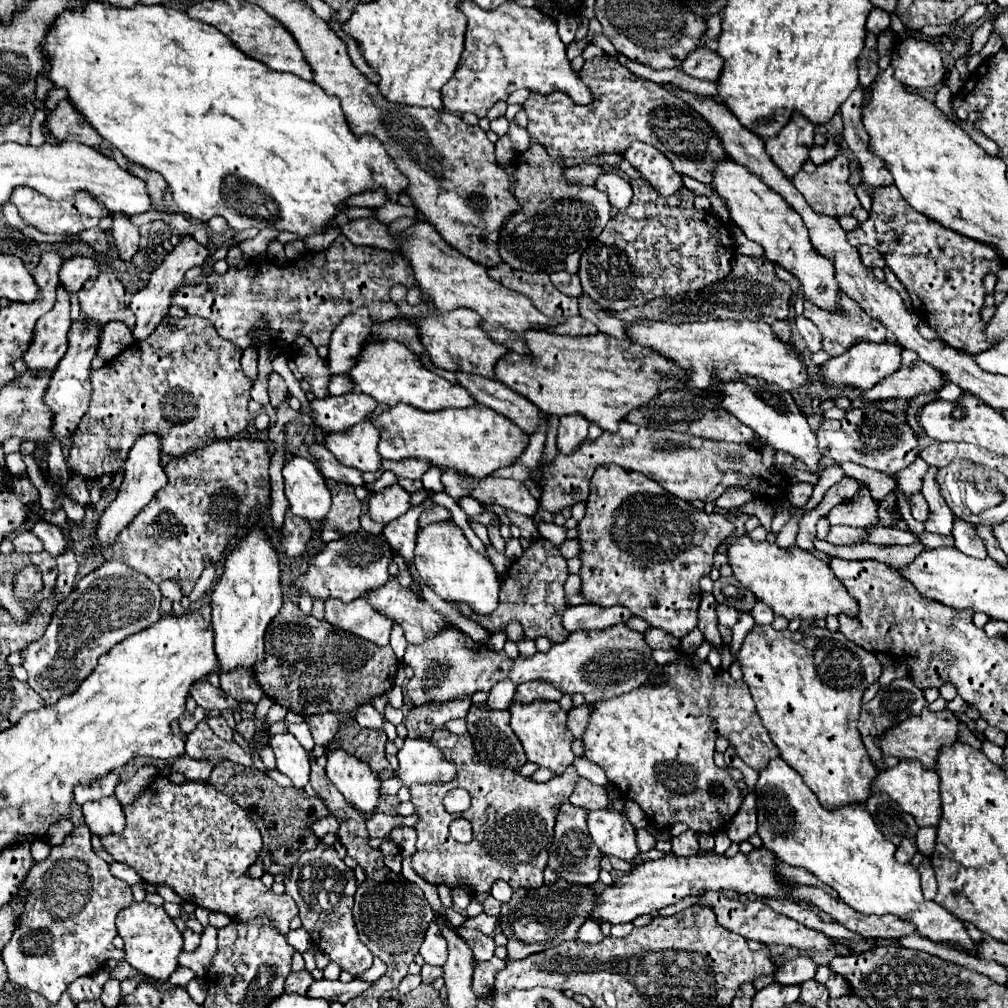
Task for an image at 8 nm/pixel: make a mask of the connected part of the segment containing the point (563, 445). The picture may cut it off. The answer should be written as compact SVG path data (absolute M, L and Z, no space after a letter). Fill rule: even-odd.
M581 414L561 416L561 426L557 432L557 448L561 452L573 452L587 438L589 422Z

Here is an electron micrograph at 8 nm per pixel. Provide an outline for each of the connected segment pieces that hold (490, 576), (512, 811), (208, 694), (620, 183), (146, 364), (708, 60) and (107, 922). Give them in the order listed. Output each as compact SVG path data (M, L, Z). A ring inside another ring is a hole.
M437 522L417 532L415 568L421 580L443 600L467 604L481 616L489 616L499 604L499 580L493 564L471 548L465 534L453 522Z
M447 728L435 730L431 736L447 760L453 762L457 776L449 784L413 784L411 802L419 814L417 854L413 858L415 872L431 884L447 884L465 892L489 892L495 880L505 880L515 892L535 890L543 886L543 870L547 866L547 850L553 842L555 816L559 806L569 802L579 776L575 766L569 766L561 776L549 782L531 782L511 768L493 766L483 760L473 748L469 734L453 734ZM449 788L465 788L471 794L471 808L461 816L473 824L473 842L459 844L449 836L453 814L443 808L443 796Z
M199 680L191 686L191 698L197 702L197 706L205 710L225 710L225 708L237 708L239 702L233 700L231 696L225 696L221 688L215 688L209 684L209 680Z
M601 174L595 182L595 188L605 192L607 198L609 198L609 204L613 208L619 208L619 210L627 208L629 202L631 202L631 196L633 196L629 180L621 178L617 174Z
M165 316L157 330L143 340L141 344L131 346L131 362L129 356L115 358L107 362L103 368L91 372L93 382L93 396L89 410L81 418L77 432L73 432L73 444L69 448L67 464L73 474L81 478L101 478L113 476L121 472L125 456L129 448L143 436L143 434L157 434L161 442L161 452L179 458L189 454L195 448L211 444L213 440L233 438L235 434L243 432L249 424L249 390L251 380L241 370L241 350L225 338L221 338L209 320L189 316L183 320Z
M697 48L683 60L681 70L693 78L715 82L721 72L721 64L723 60L717 56L717 52L709 48Z
M75 826L73 834L67 836L63 844L53 846L51 856L47 860L33 864L29 876L25 878L25 884L21 884L19 888L19 894L23 892L27 892L25 912L21 914L17 932L13 934L11 942L3 948L1 954L7 966L9 980L13 984L37 992L45 996L51 1004L55 1004L73 980L103 968L103 964L111 958L113 960L123 958L123 952L117 950L111 944L111 940L117 936L115 918L123 908L127 908L133 902L133 894L123 880L117 880L109 872L109 864L93 852L91 832L87 826Z

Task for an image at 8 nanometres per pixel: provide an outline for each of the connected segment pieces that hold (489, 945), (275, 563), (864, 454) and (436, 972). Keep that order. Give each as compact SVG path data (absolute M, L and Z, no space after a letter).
M459 928L461 938L467 942L467 946L473 950L473 956L477 960L491 960L495 952L495 940L493 936L487 936L479 932L477 928Z
M259 526L251 528L251 532L241 540L241 544L227 556L225 572L211 594L215 654L219 660L221 674L227 674L237 668L253 670L265 660L263 636L269 622L283 606L279 574L281 570L277 550L271 546Z
M859 408L851 410L851 420L829 420L823 418L817 428L817 440L823 456L829 456L837 462L855 462L879 472L897 474L905 466L909 466L917 454L917 438L913 436L911 426L903 416L895 416L885 410L873 410L873 408Z
M425 964L423 968L421 968L421 978L423 978L423 982L421 984L433 984L437 978L441 978L443 976L443 968L433 968L433 966L429 966L429 964Z

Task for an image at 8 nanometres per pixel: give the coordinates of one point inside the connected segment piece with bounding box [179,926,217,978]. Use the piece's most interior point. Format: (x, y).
(198, 961)

